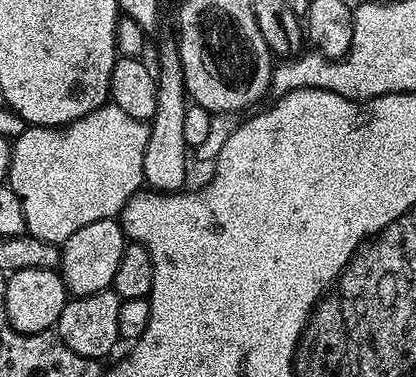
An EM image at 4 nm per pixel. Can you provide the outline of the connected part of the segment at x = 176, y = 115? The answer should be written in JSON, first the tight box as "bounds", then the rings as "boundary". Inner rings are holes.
{"bounds":[144,41,188,192],"boundary":[[[173,41],[166,42],[158,54],[156,65],[158,87],[156,88],[156,110],[149,120],[150,135],[148,148],[144,148],[145,185],[155,192],[178,192],[187,185],[186,153],[188,147],[184,140],[184,116],[188,107],[184,68],[178,55],[178,47]]]}

